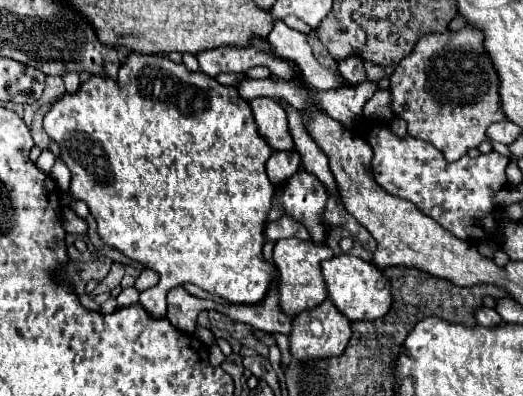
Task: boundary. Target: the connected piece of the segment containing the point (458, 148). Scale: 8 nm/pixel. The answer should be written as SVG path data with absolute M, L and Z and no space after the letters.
M465 26L459 32L441 32L441 34L429 34L417 42L413 52L405 56L391 74L391 94L393 94L393 110L399 118L407 122L407 132L413 138L421 138L431 142L437 150L445 154L449 162L459 160L463 154L467 154L469 148L479 146L487 136L485 130L505 120L507 116L501 110L501 98L499 98L499 78L497 70L493 70L493 62L489 54L485 54L483 38L479 30L473 30L473 26Z

